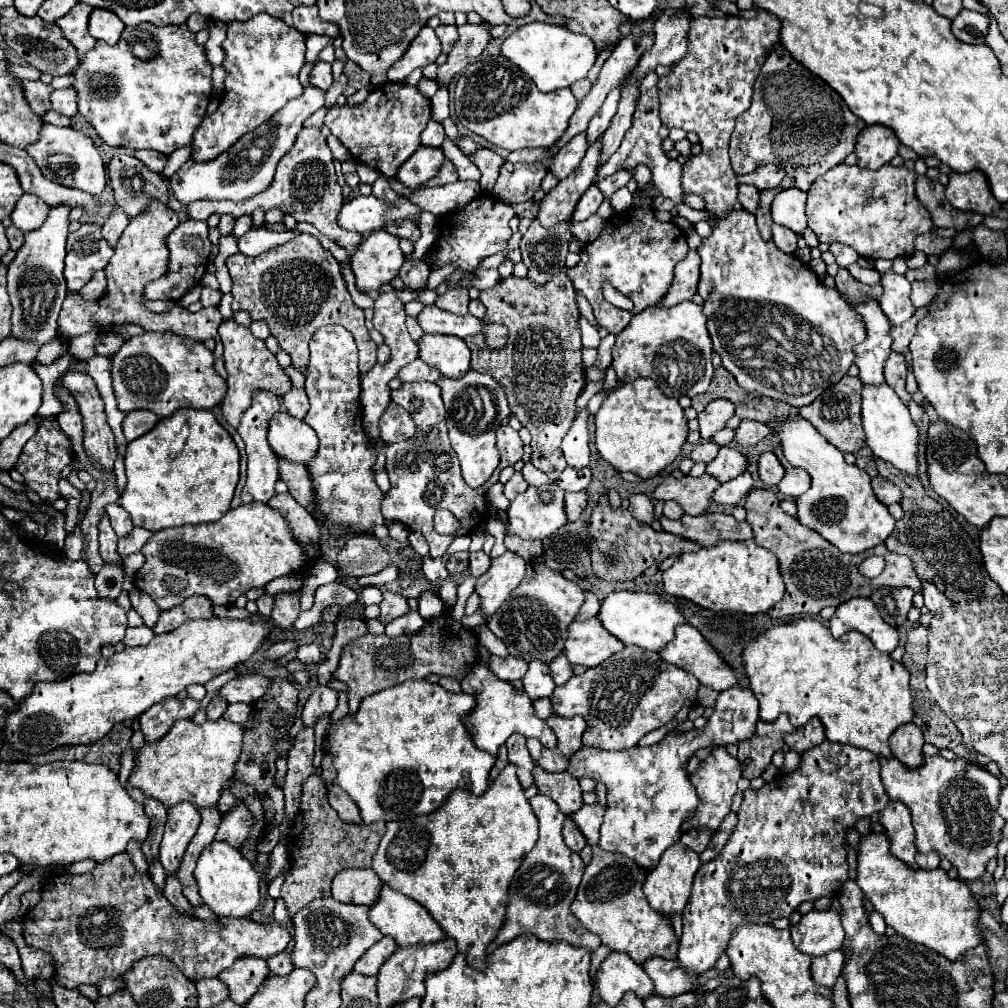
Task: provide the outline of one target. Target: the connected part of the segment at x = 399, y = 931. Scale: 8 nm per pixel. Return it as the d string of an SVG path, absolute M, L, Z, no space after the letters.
M382 884L380 888L382 892L378 894L376 902L372 904L372 910L368 914L370 922L384 934L384 936L392 936L396 940L398 946L424 946L430 942L438 942L444 940L446 934L442 932L442 928L438 928L438 924L434 922L434 918L426 912L426 908L422 908L418 902L410 900L408 896L396 892L394 888L390 888L388 884Z

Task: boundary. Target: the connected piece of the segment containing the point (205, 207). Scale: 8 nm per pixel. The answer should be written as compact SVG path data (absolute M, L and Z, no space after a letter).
M302 128L296 136L296 142L292 146L292 150L278 162L276 174L272 184L266 188L266 192L260 192L252 198L248 198L246 202L232 202L232 200L196 200L188 204L188 216L194 220L208 220L210 214L232 214L234 218L240 218L242 214L252 214L256 208L280 208L282 212L290 212L294 214L294 218L298 222L310 222L312 226L318 228L318 232L322 236L328 236L332 242L336 242L340 248L344 248L348 254L354 254L360 246L360 242L364 240L364 236L360 232L352 232L352 230L344 230L338 226L338 212L344 206L344 196L342 196L342 188L338 184L338 176L334 170L334 160L332 160L332 152L326 144L326 136L322 136L320 128Z

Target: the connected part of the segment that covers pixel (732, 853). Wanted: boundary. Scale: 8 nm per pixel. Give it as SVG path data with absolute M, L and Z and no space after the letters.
M824 740L820 746L814 746L810 752L804 752L802 754L802 764L794 770L794 772L788 772L788 774L780 774L778 778L774 778L772 782L766 782L760 790L752 790L748 788L744 792L744 800L742 800L742 806L738 810L738 824L734 828L734 832L730 834L726 846L722 848L720 856L708 864L702 864L700 870L696 872L696 880L694 880L694 886L692 886L692 896L688 900L688 906L686 906L686 912L682 914L682 920L684 920L684 926L682 926L682 938L680 938L680 946L678 946L678 962L680 966L684 968L686 974L704 974L708 970L712 970L716 966L716 960L724 954L726 950L726 944L730 940L730 932L742 924L742 922L748 922L748 924L770 924L772 920L776 918L788 918L802 902L814 902L822 896L834 896L840 888L840 884L844 880L848 880L848 862L846 862L846 850L844 850L844 830L846 828L854 828L854 822L862 816L870 816L878 810L882 810L884 806L888 804L888 794L880 782L880 764L878 764L878 758L876 754L868 752L868 750L862 750L862 748L856 748L856 746L844 746L844 744L834 744L830 740Z

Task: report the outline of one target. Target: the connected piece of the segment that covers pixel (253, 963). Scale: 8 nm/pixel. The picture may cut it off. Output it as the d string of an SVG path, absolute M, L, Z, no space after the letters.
M244 956L236 960L236 964L232 964L226 972L220 972L218 978L228 986L230 998L242 1006L246 1004L246 1000L250 1000L250 996L254 996L254 992L268 974L270 970L266 960L256 956Z

